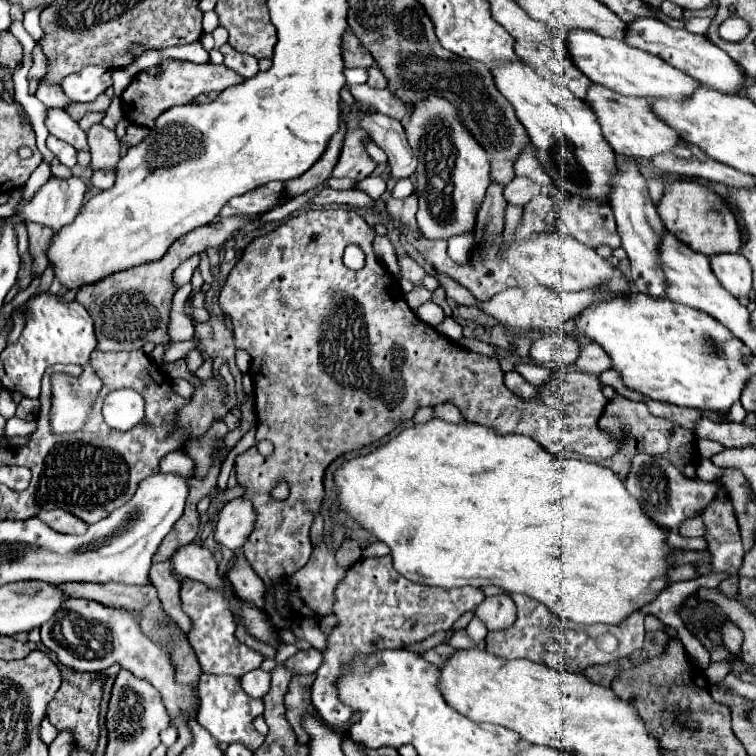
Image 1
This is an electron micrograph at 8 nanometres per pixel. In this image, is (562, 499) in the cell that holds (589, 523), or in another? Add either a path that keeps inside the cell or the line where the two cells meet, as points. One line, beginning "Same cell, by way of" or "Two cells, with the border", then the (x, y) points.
Same cell, by way of (578, 514)

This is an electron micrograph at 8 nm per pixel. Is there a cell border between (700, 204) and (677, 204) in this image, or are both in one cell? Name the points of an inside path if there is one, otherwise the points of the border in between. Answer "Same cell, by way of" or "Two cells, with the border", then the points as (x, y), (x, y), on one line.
Same cell, by way of (691, 200)

